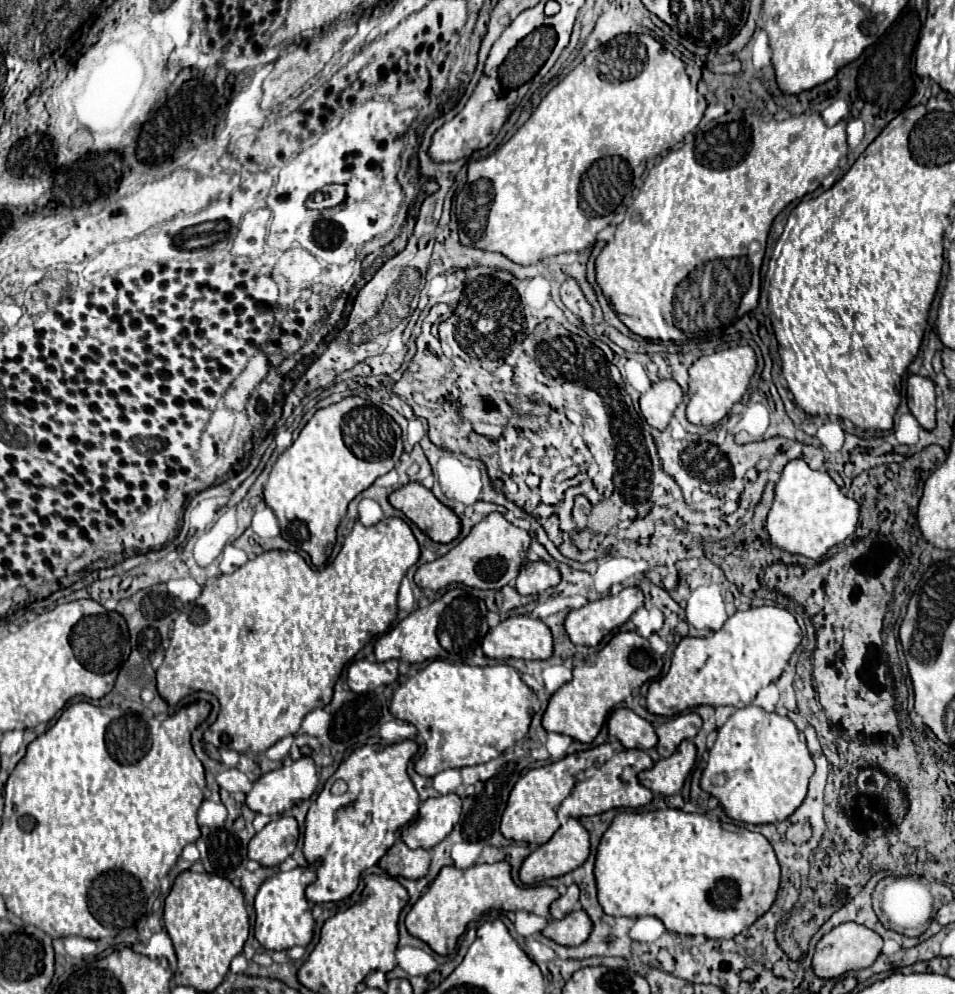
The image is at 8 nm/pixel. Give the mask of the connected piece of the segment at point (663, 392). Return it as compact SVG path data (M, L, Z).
M660 380L658 384L652 384L652 388L640 398L640 408L646 422L656 430L664 430L682 398L684 394L674 380Z

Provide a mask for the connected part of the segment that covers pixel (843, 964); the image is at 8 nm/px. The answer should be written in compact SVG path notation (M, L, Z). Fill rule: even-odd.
M846 922L846 924L840 924L838 928L830 930L816 944L816 952L812 958L812 970L816 972L818 978L840 978L846 972L868 968L878 958L880 950L882 950L882 938L874 930L870 930L862 924Z

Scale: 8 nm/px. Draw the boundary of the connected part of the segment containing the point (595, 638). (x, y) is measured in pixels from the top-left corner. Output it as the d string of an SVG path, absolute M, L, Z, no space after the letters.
M630 586L624 588L618 596L608 596L602 600L594 600L578 610L570 610L566 616L566 632L570 636L570 640L574 644L582 644L582 646L598 646L606 636L610 636L612 632L616 632L622 624L626 624L630 620L630 616L644 604L644 594L640 588Z

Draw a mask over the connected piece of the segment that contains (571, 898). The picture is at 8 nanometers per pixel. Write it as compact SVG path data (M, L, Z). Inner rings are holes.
M576 884L568 886L568 892L564 896L560 896L552 906L550 906L550 914L552 918L564 918L568 912L572 912L578 904L578 896L580 896L580 890Z

